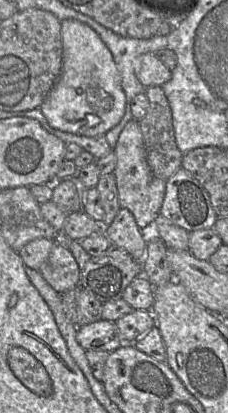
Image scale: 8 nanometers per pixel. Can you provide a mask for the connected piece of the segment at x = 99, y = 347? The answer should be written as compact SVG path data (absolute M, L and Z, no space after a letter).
M103 319L77 327L76 340L85 351L113 352L122 345L134 347L134 342L124 342L120 339L114 322Z

